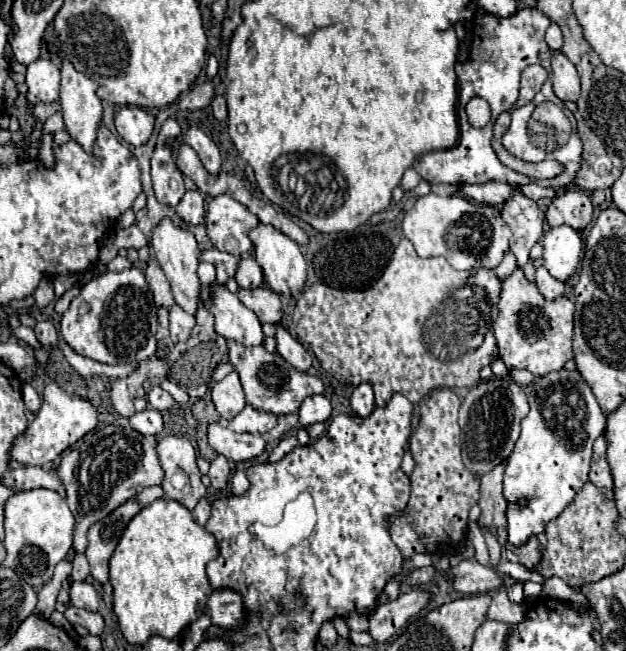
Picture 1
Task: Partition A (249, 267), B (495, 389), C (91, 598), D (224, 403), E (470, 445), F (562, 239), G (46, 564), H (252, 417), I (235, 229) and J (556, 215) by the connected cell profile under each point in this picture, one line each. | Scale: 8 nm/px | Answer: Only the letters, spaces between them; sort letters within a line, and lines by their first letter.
A
B E
C
D
F
G
H
I
J

